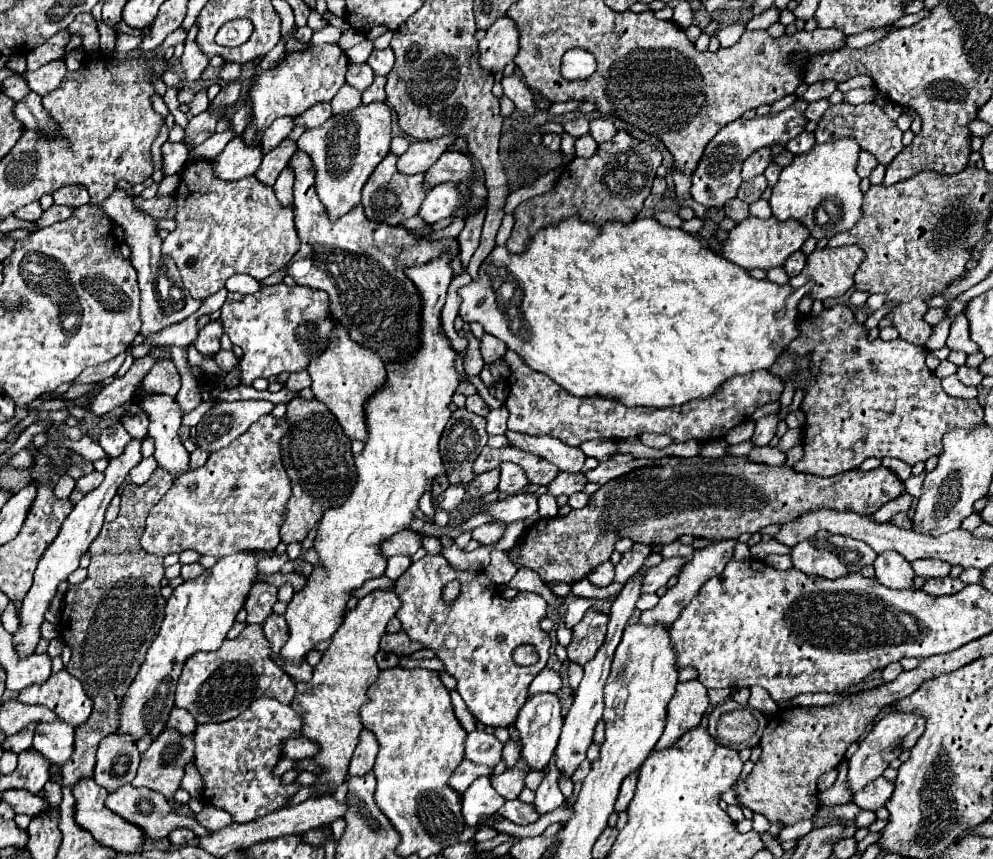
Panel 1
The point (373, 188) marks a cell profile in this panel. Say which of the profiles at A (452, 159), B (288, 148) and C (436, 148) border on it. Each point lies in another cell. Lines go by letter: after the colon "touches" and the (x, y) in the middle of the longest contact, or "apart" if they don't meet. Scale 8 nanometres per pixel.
A: touches (424, 183)
B: apart
C: touches (403, 172)

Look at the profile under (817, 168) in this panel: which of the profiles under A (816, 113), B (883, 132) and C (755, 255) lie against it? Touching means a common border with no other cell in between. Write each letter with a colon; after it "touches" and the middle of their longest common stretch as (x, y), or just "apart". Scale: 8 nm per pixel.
A: apart
B: touches (842, 138)
C: touches (796, 220)

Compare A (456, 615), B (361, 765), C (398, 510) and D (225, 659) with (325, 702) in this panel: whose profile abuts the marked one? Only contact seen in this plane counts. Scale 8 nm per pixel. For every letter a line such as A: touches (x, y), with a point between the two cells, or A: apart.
A: touches (400, 601)
B: touches (354, 750)
C: touches (340, 625)
D: touches (294, 693)

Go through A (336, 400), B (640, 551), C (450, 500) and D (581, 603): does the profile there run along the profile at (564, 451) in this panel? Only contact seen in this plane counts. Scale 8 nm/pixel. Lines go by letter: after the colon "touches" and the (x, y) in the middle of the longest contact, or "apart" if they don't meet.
A: apart
B: apart
C: apart
D: apart

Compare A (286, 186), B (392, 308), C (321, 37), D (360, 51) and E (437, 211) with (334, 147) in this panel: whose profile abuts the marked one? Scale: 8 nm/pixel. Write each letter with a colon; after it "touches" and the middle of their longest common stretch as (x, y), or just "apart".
A: apart
B: touches (317, 192)
C: apart
D: apart
E: apart

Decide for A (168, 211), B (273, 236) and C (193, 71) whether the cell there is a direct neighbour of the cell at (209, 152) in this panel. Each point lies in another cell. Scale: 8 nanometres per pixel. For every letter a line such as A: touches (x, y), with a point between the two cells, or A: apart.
A: apart
B: touches (203, 157)
C: apart

